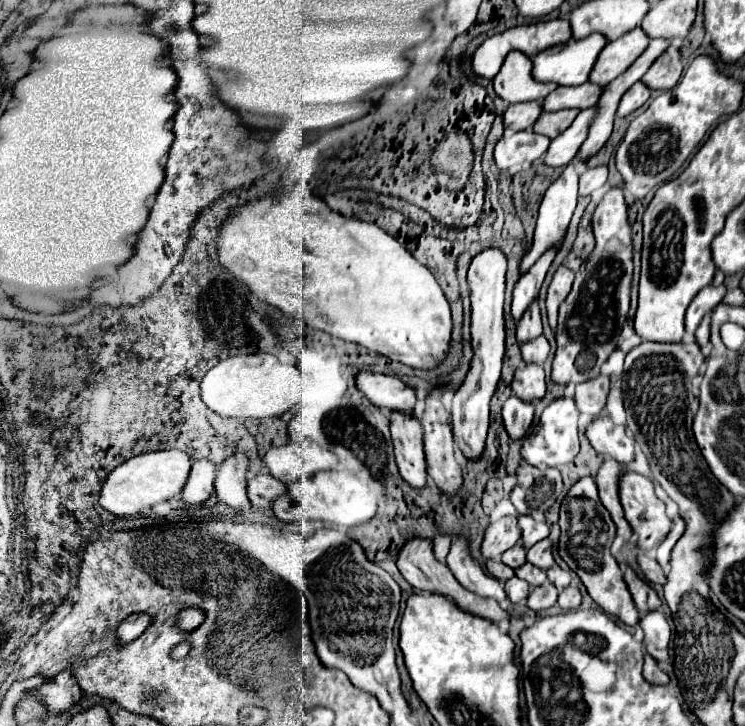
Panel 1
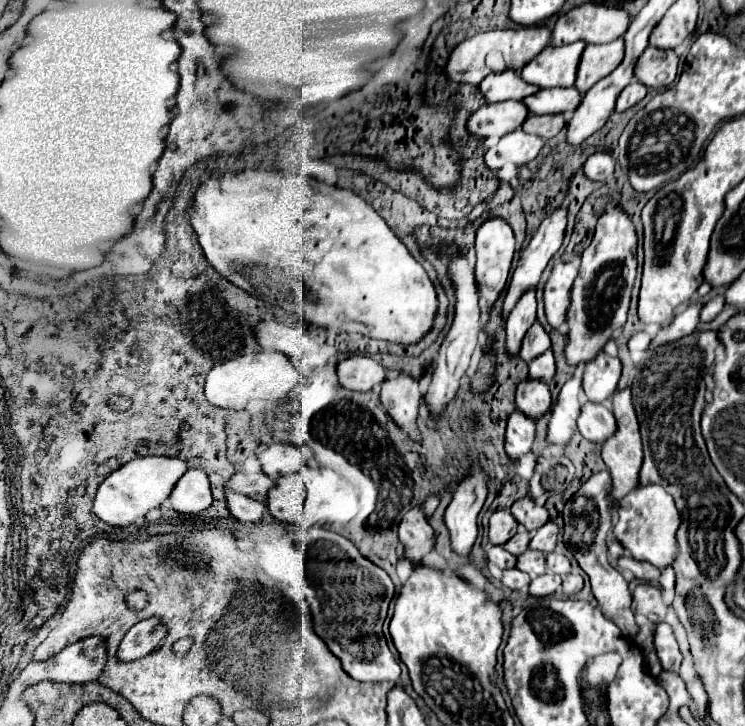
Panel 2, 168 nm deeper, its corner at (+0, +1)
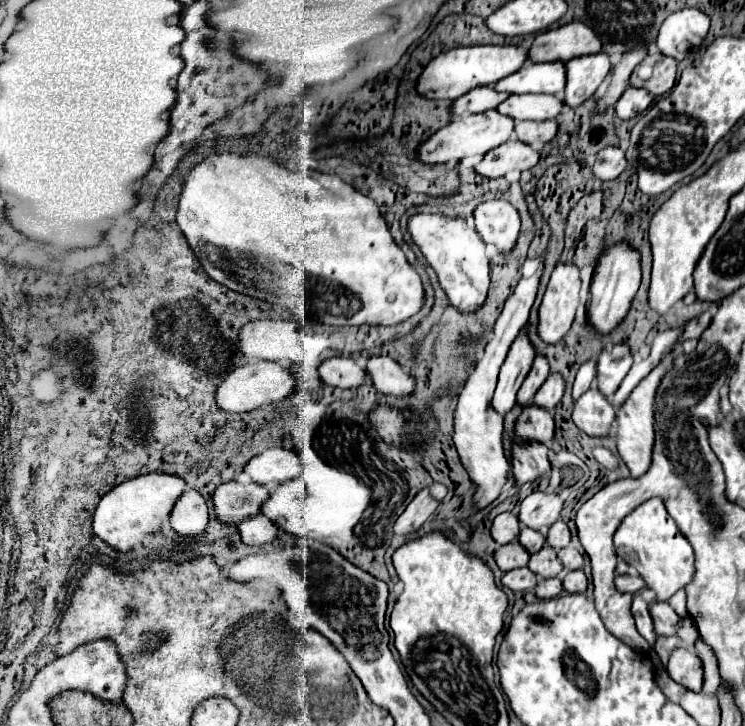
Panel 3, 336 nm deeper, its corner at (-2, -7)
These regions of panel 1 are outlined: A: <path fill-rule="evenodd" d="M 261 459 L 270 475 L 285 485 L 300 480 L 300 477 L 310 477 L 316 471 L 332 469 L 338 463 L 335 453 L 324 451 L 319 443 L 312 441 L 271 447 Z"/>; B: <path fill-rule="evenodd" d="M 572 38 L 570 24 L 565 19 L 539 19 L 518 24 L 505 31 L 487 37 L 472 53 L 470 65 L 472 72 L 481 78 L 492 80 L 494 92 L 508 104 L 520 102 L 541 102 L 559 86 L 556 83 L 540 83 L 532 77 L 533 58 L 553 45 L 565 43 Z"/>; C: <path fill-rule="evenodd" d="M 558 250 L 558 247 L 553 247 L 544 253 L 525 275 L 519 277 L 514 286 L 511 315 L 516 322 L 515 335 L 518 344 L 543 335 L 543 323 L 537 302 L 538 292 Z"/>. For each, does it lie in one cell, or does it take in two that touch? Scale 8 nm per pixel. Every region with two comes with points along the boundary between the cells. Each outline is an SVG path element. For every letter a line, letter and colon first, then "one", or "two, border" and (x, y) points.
A: one
B: two, border (532, 58), (514, 49), (505, 57), (499, 70), (490, 79)
C: two, border (536, 300), (527, 307), (517, 322)

